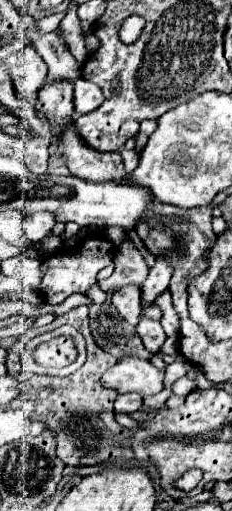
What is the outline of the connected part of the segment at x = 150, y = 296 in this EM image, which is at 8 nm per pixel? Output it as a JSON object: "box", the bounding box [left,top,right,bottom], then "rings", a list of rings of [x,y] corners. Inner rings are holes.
{"box":[141,258,173,310],"rings":[[[157,258],[157,264],[149,270],[149,276],[141,286],[141,306],[143,306],[143,310],[153,306],[155,298],[167,290],[169,280],[171,280],[171,272],[173,272],[173,268],[169,266],[169,260]]]}

